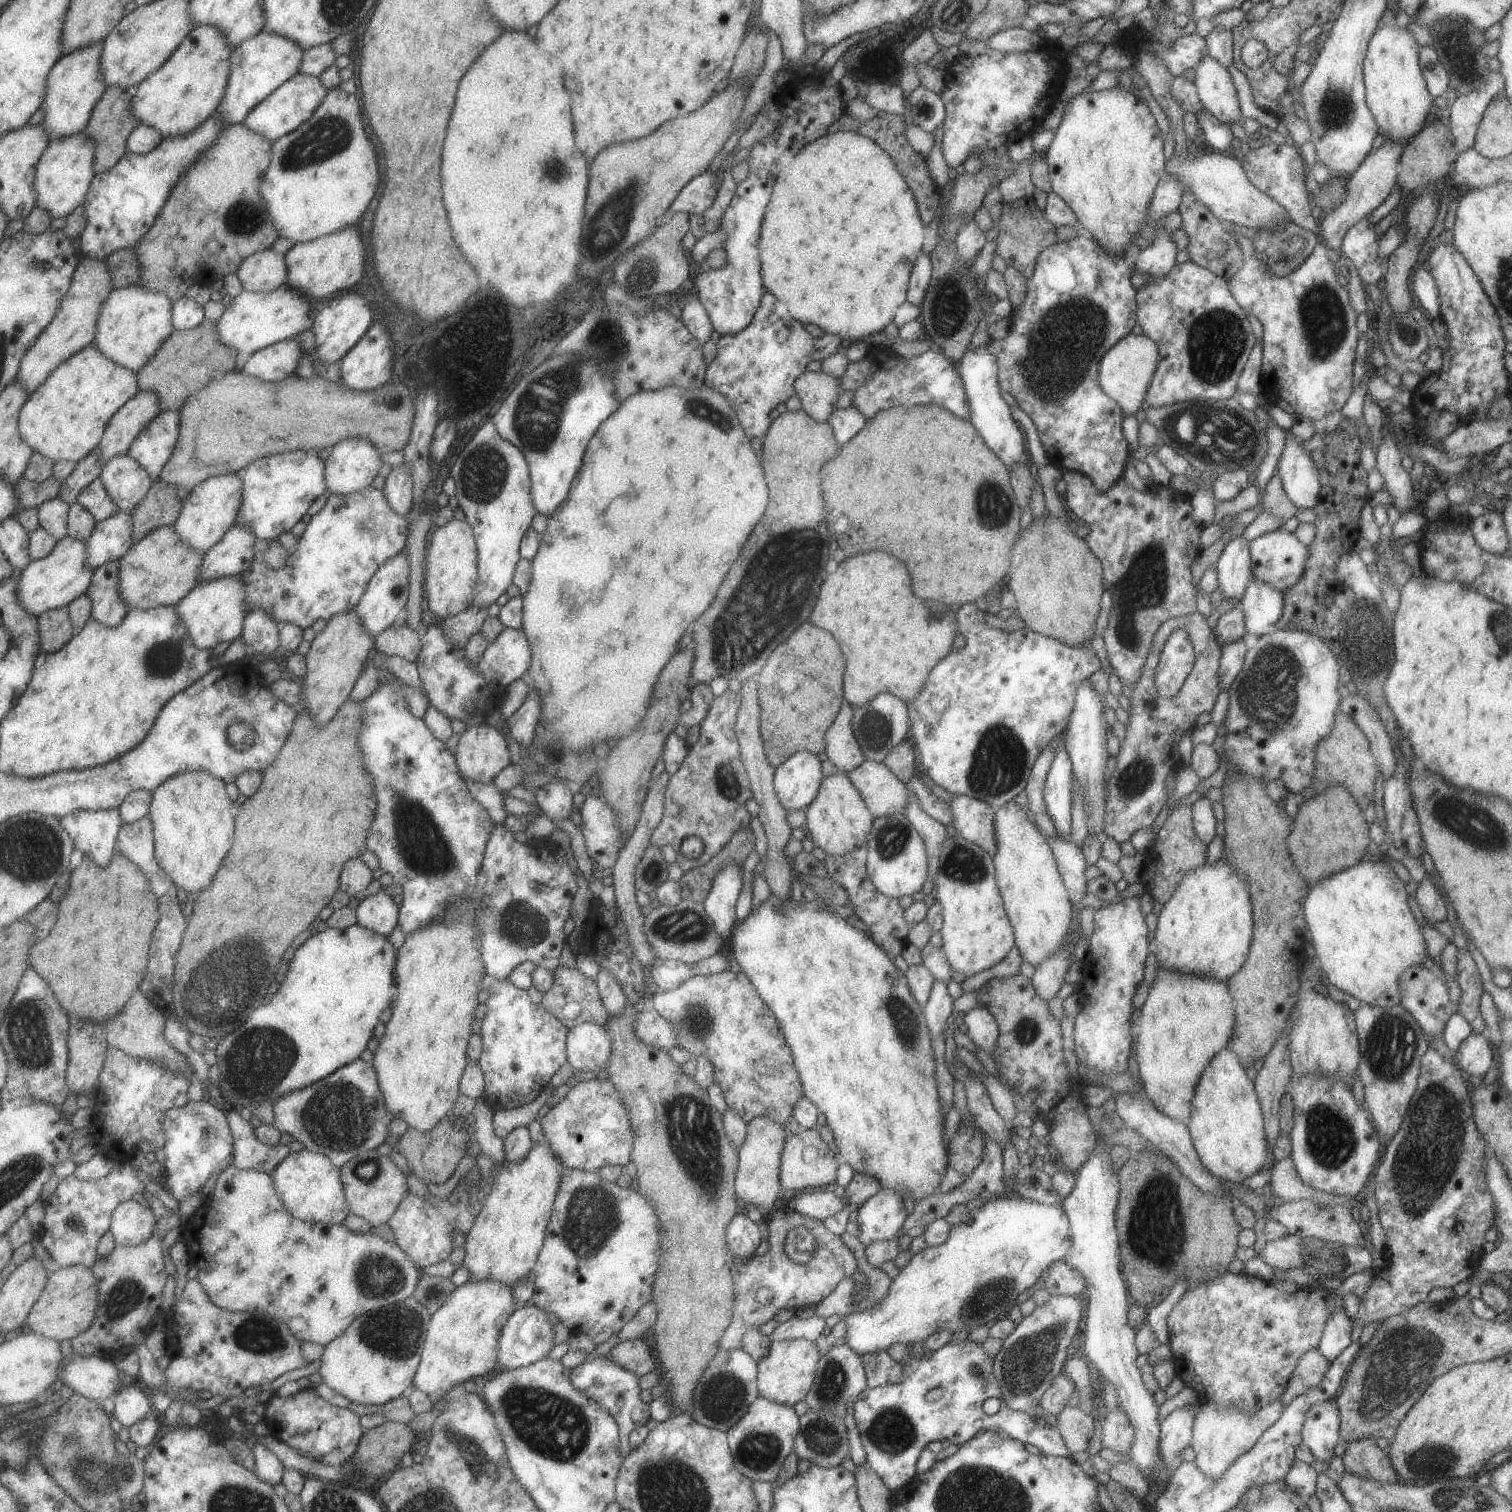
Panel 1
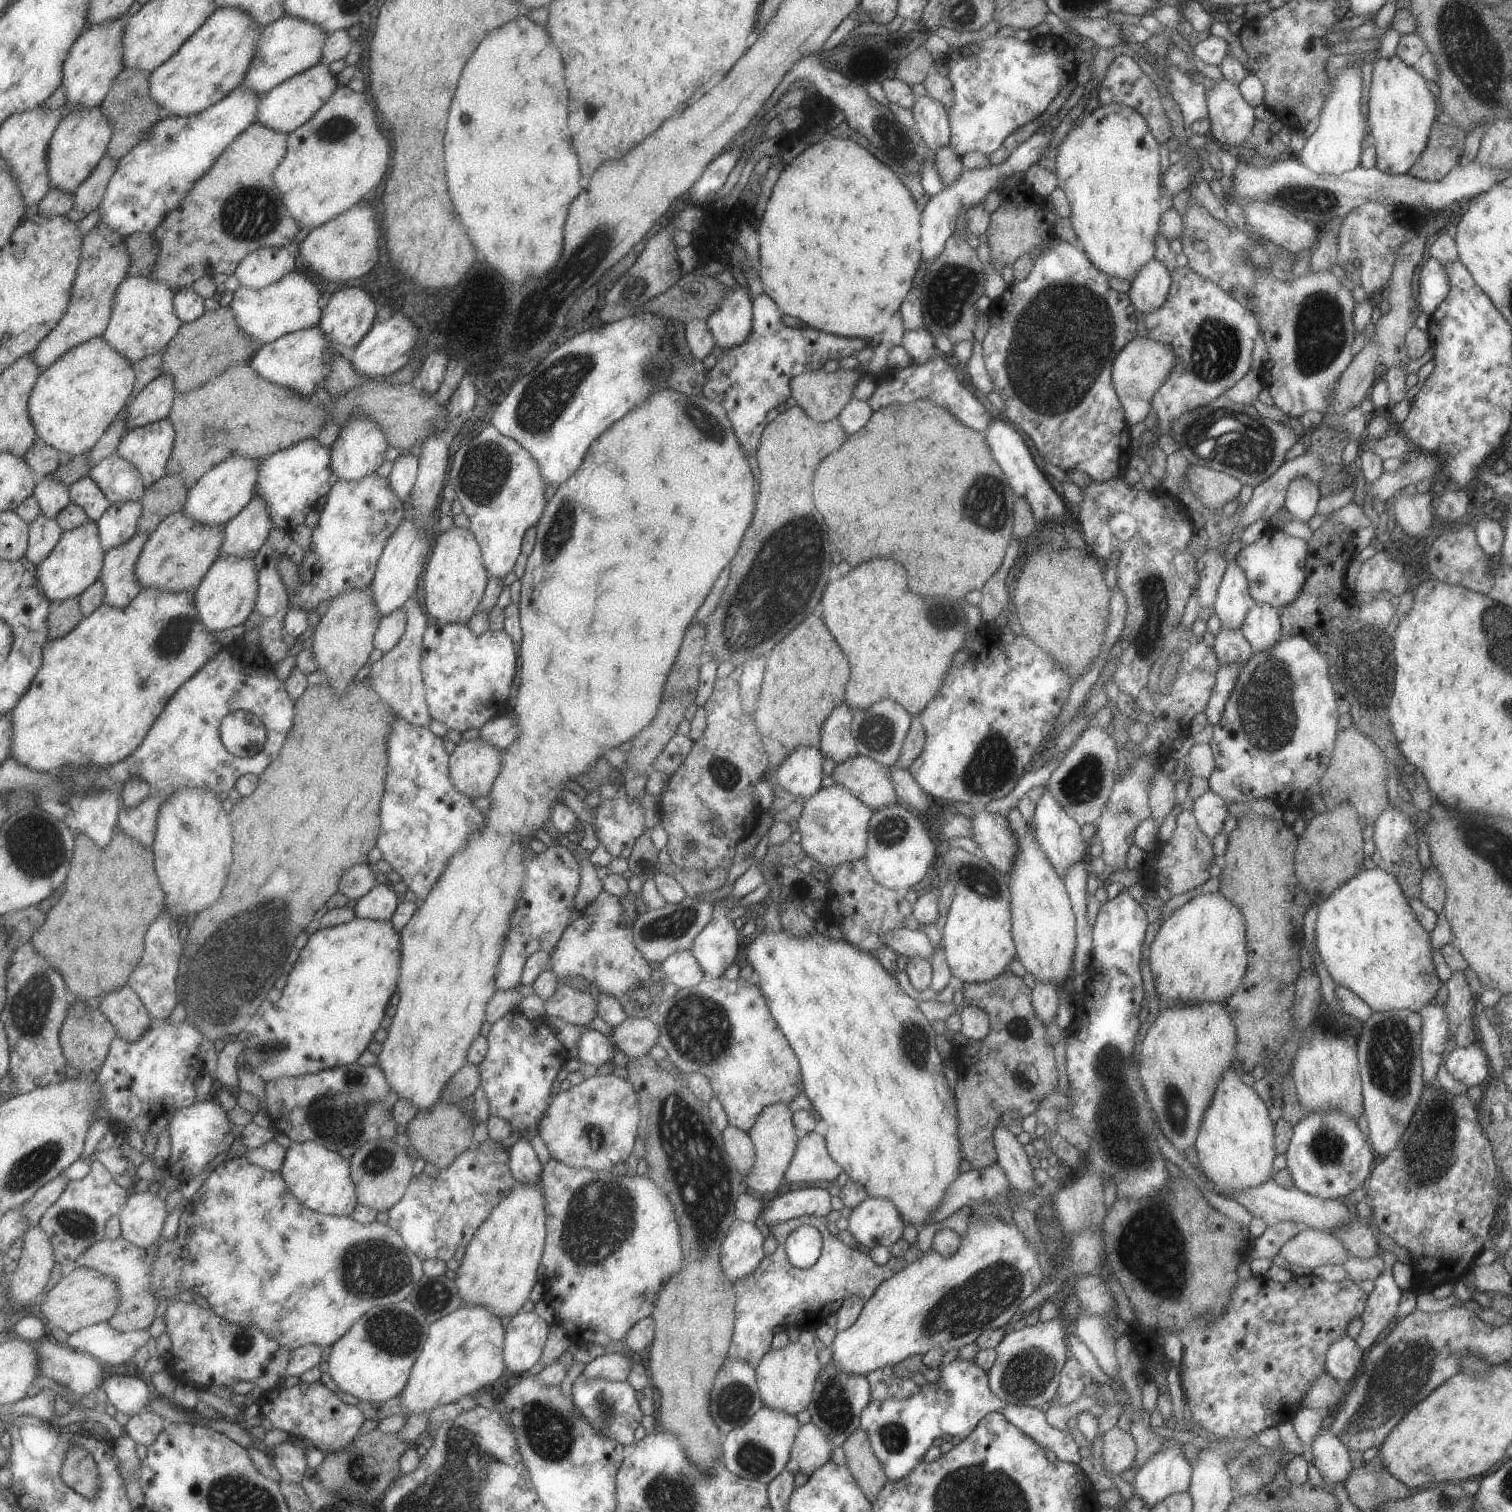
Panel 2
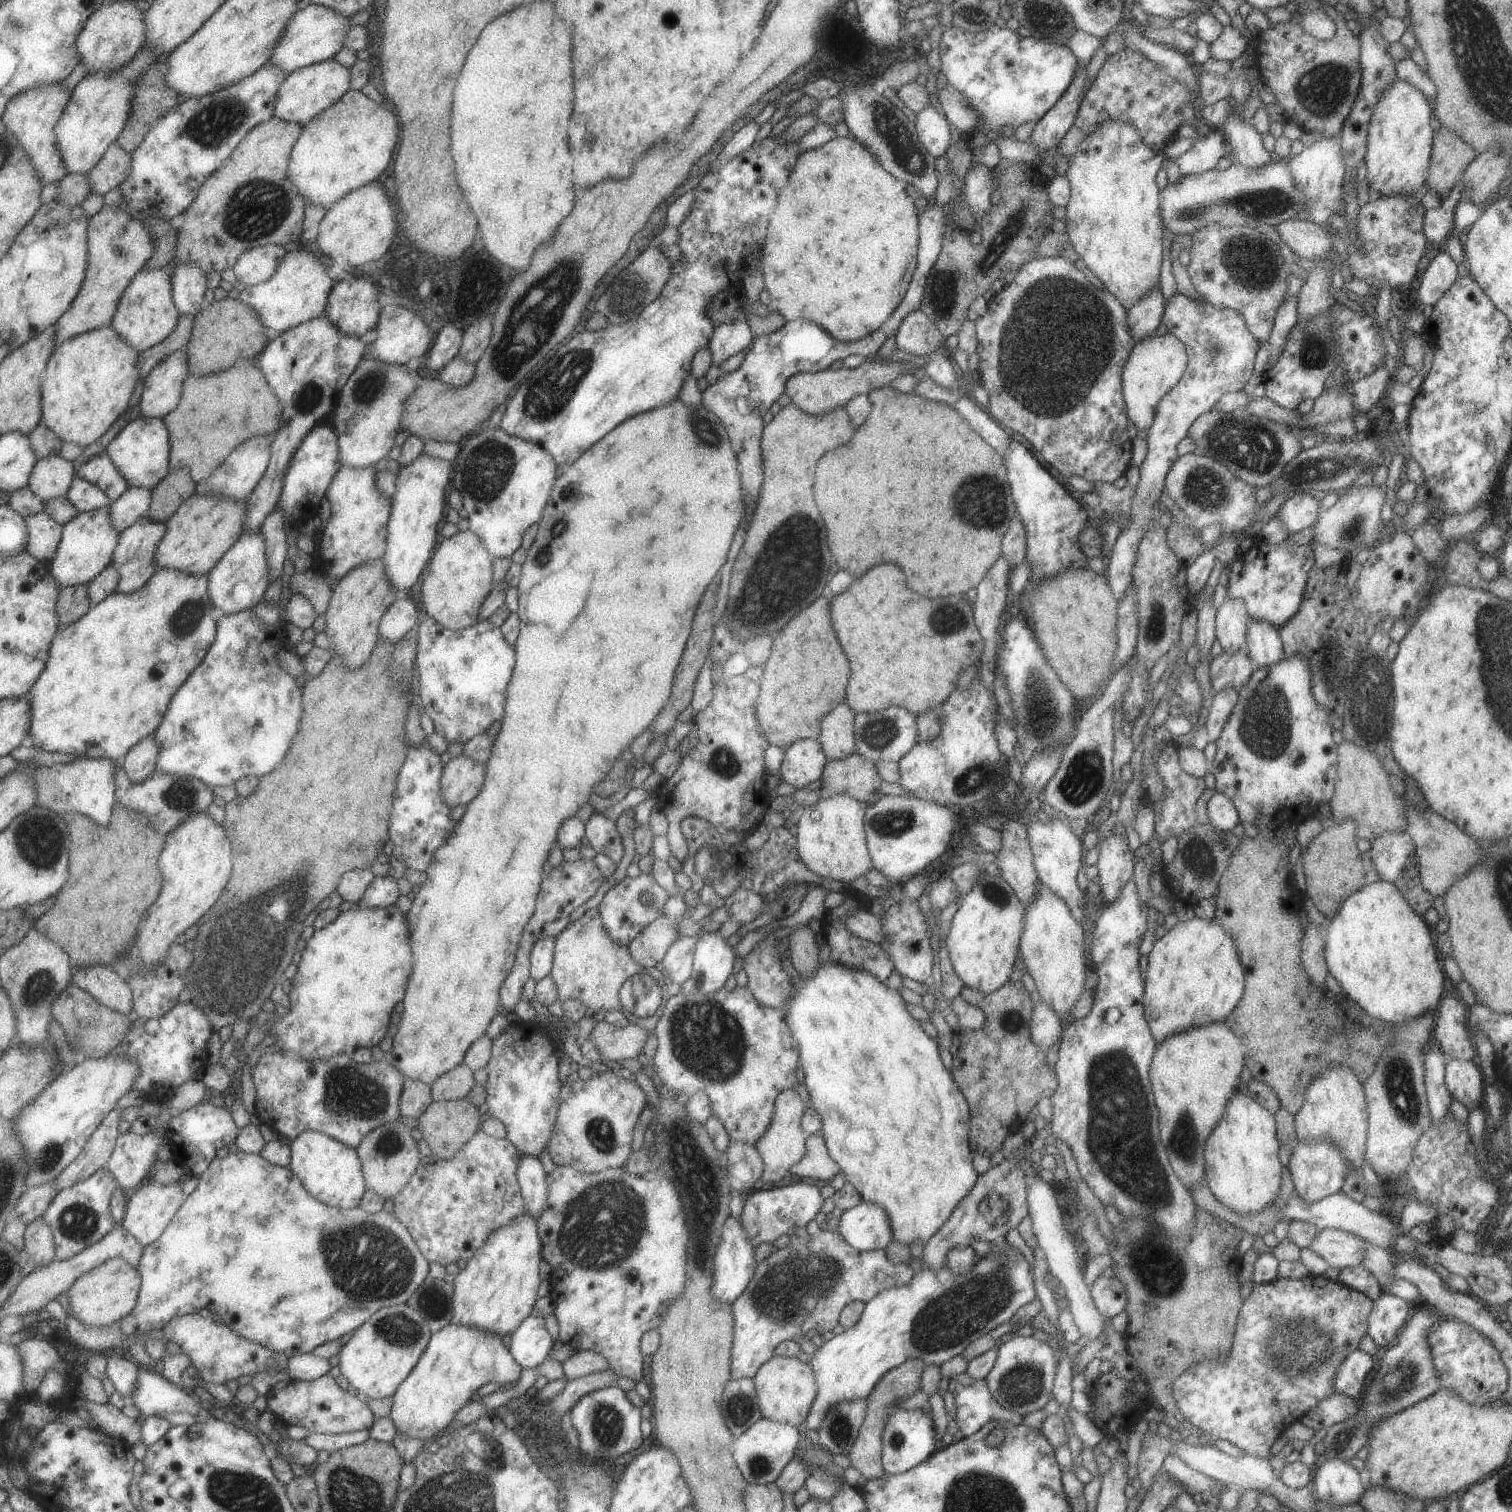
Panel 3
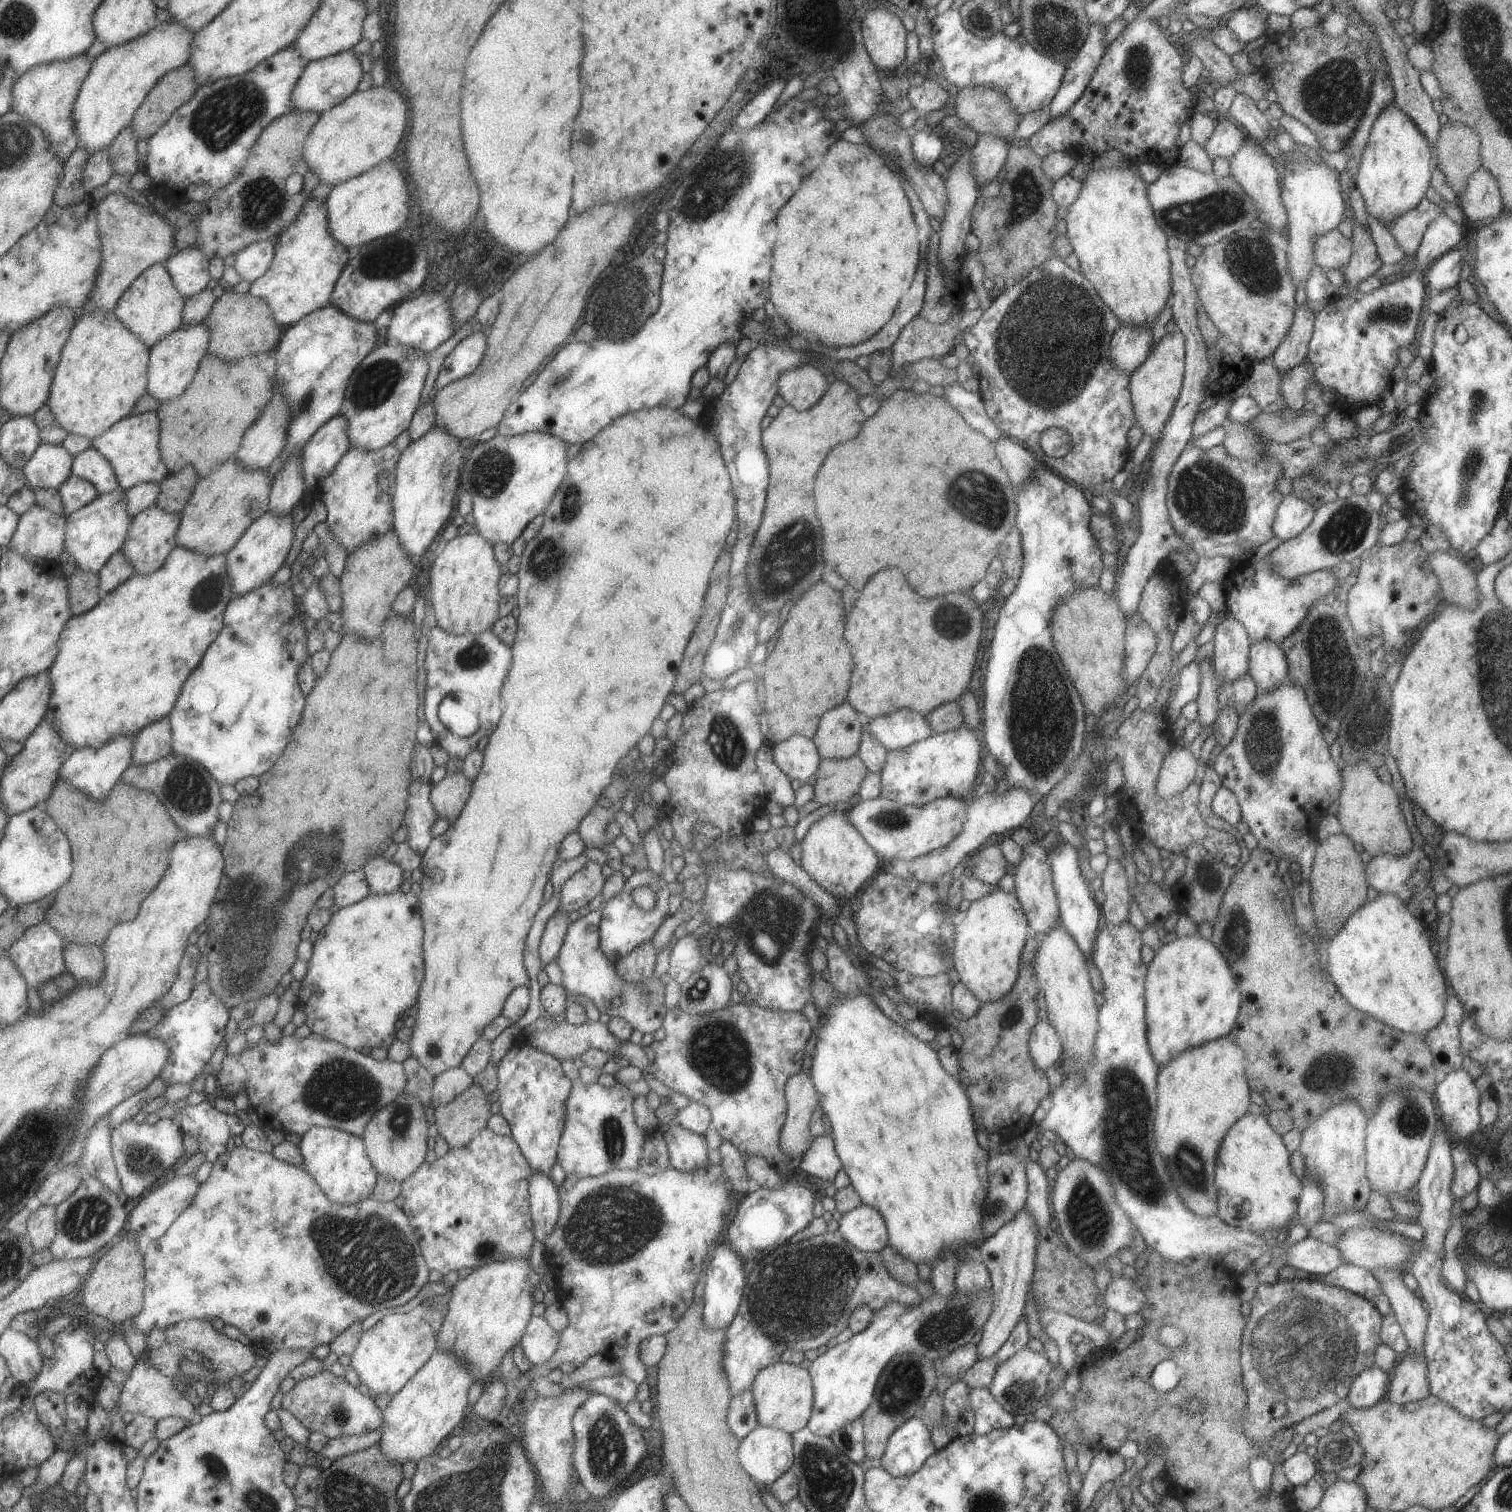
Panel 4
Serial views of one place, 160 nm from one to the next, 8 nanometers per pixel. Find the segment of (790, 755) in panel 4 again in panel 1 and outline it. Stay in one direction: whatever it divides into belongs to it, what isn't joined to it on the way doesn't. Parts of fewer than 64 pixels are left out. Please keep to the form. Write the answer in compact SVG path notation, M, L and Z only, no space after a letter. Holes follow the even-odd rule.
M806 750L794 752L775 770L772 783L785 812L804 810L815 798L823 774L817 755Z

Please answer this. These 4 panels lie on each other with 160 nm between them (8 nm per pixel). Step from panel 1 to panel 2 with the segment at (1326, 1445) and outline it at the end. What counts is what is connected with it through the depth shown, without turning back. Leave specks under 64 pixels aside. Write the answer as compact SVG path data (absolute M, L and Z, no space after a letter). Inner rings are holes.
M1328 1428L1313 1439L1311 1450L1312 1465L1319 1471L1325 1490L1331 1492L1335 1484L1344 1486L1344 1480L1353 1468L1346 1446Z

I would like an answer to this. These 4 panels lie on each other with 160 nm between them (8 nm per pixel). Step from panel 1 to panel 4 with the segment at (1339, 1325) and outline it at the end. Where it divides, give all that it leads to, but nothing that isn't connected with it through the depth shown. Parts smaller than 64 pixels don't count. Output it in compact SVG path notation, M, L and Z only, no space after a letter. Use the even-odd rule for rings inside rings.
M1375 1366L1361 1371L1353 1379L1347 1393L1350 1406L1356 1409L1368 1409L1379 1401L1385 1401L1389 1381L1389 1374Z

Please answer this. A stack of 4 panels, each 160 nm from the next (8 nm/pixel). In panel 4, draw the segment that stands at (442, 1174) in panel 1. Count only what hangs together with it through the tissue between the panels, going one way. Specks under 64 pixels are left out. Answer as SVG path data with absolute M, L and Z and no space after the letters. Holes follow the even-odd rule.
M472 1083L468 1089L458 1094L447 1104L434 1107L434 1124L438 1134L445 1140L449 1148L456 1149L471 1142L480 1130L486 1128L487 1119L492 1115L489 1111L489 1100L487 1094L477 1083Z

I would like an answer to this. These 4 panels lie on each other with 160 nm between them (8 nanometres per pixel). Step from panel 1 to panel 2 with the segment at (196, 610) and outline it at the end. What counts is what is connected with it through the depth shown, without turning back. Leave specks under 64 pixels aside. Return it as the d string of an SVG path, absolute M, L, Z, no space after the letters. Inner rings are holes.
M219 556L211 568L205 573L203 580L193 591L195 604L202 625L211 632L217 632L243 624L254 604L258 589L258 567L253 558Z

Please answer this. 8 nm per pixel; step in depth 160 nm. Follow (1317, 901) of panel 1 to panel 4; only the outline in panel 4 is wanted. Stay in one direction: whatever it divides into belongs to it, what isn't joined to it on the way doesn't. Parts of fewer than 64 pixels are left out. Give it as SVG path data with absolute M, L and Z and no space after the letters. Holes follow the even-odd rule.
M1379 893L1372 902L1354 910L1327 943L1326 973L1351 1007L1404 1033L1425 1035L1439 1024L1450 989L1445 986L1438 955L1430 950L1427 926L1405 908L1398 896Z

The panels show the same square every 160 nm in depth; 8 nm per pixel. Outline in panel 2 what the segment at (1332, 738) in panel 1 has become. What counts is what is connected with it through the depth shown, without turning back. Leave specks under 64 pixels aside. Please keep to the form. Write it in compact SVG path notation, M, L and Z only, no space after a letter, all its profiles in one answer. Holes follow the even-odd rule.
M1355 728L1338 730L1330 759L1320 778L1320 796L1326 810L1333 810L1339 803L1349 803L1356 810L1362 829L1367 825L1373 826L1375 819L1389 804L1386 791L1387 772L1386 756L1370 738L1359 734Z

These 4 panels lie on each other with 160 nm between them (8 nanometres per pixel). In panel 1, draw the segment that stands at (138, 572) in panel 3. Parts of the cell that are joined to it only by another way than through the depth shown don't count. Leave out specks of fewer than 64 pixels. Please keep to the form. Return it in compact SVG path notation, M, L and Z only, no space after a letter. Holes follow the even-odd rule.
M120 560L108 562L96 569L87 594L92 598L92 619L106 627L122 624L128 616L129 606L120 591Z

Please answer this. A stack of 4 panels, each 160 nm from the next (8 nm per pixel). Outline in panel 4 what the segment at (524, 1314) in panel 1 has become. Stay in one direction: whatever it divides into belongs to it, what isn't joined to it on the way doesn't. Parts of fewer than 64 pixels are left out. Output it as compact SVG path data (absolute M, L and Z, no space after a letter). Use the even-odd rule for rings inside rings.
M531 1315L518 1344L532 1365L540 1365L550 1359L559 1341L560 1333L547 1324L543 1315Z

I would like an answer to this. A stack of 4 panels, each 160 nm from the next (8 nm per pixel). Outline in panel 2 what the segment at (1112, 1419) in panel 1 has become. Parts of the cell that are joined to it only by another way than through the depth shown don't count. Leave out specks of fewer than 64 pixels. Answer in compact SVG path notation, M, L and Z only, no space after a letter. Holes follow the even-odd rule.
M1113 1426L1103 1433L1102 1470L1108 1477L1112 1479L1123 1470L1131 1468L1135 1455L1136 1444L1128 1432Z

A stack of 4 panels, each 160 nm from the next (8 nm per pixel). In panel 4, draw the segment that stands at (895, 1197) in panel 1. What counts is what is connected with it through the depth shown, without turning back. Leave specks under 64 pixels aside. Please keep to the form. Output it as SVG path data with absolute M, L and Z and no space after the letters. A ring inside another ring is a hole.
M861 1204L843 1213L838 1231L850 1245L866 1253L877 1253L888 1244L885 1221L872 1206Z

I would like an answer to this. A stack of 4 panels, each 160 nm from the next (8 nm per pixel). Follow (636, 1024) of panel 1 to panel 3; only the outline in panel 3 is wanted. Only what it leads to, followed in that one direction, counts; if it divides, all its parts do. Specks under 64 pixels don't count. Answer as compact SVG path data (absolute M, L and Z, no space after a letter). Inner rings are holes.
M597 1021L588 1034L593 1046L598 1050L601 1062L617 1062L624 1058L638 1058L649 1032L634 1024L627 1023L623 1028Z

